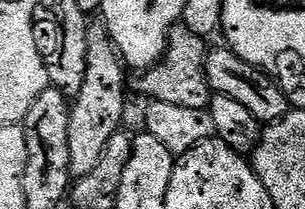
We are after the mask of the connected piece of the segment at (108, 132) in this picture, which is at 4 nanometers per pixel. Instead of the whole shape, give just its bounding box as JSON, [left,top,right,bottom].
[69,20,125,179]

